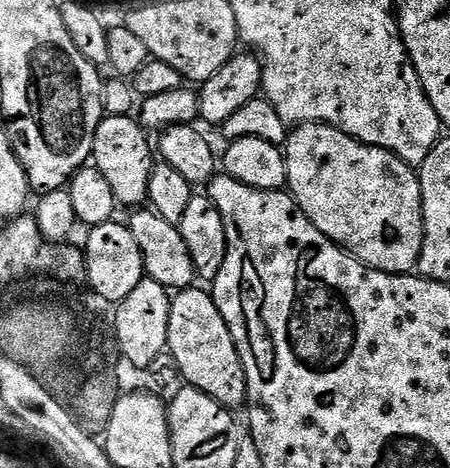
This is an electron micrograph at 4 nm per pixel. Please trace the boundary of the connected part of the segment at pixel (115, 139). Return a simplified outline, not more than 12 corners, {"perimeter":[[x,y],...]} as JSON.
{"perimeter":[[106,116],[91,161],[118,206],[146,204],[155,164],[142,126]]}

